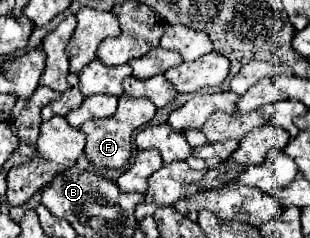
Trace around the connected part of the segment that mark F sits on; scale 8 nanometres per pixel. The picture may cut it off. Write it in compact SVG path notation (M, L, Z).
M122 94L118 98L118 108L110 118L104 120L88 120L82 124L82 132L86 134L86 148L84 154L86 158L96 166L96 168L122 168L128 164L130 158L130 142L132 136L138 128L146 126L156 114L156 106L150 100L144 98L132 98Z

